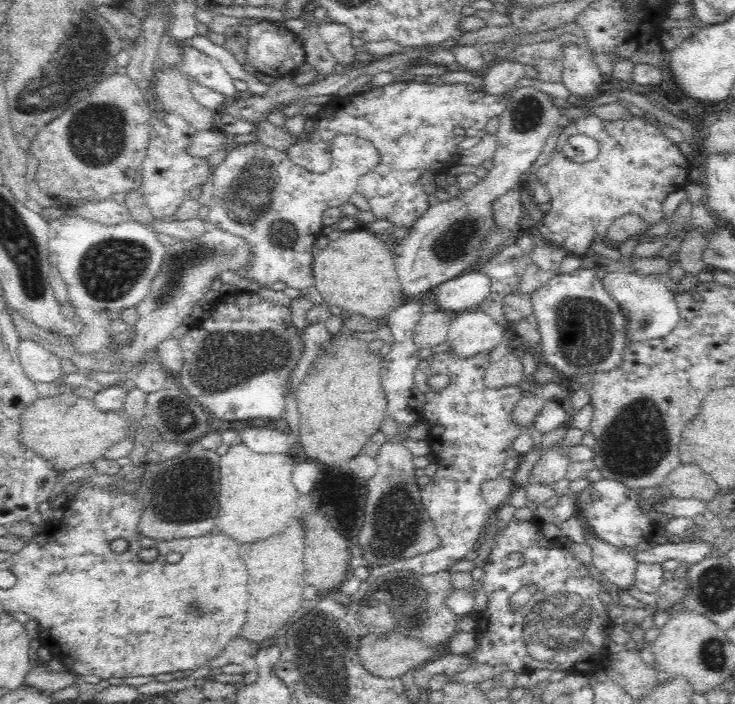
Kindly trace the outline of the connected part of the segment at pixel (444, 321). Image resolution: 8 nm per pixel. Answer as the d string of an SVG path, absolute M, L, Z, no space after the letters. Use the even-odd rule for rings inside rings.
M436 309L433 312L423 312L416 328L413 341L419 349L432 348L447 342L449 326L453 315L447 311Z

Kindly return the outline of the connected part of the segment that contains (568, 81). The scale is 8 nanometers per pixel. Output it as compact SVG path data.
M564 44L564 68L562 83L574 96L592 98L599 92L598 86L606 80L591 57L594 55L586 44Z

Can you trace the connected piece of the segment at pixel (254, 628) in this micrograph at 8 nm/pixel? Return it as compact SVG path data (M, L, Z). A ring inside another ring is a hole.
M294 522L286 528L282 534L270 536L264 542L258 544L242 544L240 556L248 568L248 612L246 612L246 624L242 626L242 632L238 634L252 645L257 643L269 643L274 639L276 631L282 629L289 620L294 620L301 612L300 606L303 600L302 592L307 584L304 584L304 530L302 522Z

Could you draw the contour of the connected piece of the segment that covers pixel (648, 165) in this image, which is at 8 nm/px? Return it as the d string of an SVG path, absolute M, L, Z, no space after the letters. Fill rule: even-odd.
M594 114L579 117L561 129L557 144L556 154L536 171L537 179L550 193L551 208L535 226L543 242L581 258L591 254L590 244L604 240L614 220L623 214L636 214L650 226L662 222L667 218L662 211L664 199L684 188L694 176L677 144L637 115L631 120L612 121ZM576 134L596 139L600 152L595 160L580 165L559 155L567 138Z

